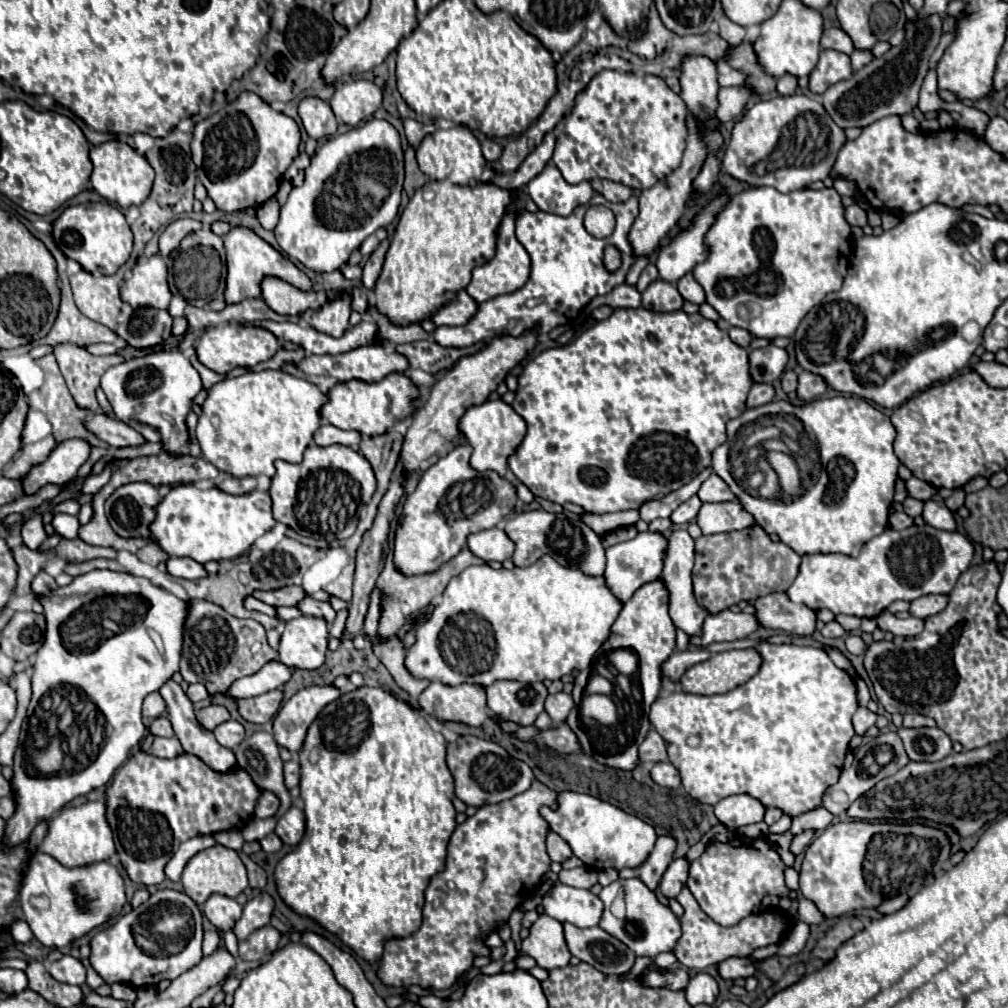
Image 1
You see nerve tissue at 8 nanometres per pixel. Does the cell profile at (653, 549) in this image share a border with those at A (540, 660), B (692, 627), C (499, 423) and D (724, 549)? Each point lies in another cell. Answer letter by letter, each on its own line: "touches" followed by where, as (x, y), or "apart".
A: touches (611, 591)
B: touches (662, 558)
C: apart
D: apart

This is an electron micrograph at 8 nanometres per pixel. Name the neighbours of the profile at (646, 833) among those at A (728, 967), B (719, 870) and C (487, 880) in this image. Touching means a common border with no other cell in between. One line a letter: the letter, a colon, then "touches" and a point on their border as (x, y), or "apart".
A: apart
B: apart
C: touches (549, 807)

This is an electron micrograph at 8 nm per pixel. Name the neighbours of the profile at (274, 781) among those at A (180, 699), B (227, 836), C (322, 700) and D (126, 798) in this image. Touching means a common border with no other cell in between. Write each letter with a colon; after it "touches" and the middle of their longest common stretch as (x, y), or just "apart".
A: touches (235, 757)
B: apart
C: touches (274, 739)
D: touches (250, 777)

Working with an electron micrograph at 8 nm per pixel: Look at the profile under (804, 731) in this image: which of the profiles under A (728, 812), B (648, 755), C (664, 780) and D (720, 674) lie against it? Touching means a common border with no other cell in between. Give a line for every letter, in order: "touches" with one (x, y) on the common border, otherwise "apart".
A: touches (742, 793)
B: touches (663, 741)
C: touches (677, 771)
D: touches (730, 689)

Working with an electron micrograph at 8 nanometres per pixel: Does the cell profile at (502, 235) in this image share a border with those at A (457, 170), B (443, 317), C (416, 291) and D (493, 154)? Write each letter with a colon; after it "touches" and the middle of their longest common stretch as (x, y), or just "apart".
A: apart
B: touches (471, 297)
C: touches (495, 245)
D: apart

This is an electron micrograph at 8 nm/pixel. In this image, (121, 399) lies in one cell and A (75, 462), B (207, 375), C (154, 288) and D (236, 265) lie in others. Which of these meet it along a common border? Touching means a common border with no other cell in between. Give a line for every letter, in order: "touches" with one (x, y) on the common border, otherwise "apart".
A: apart
B: touches (196, 371)
C: apart
D: apart

